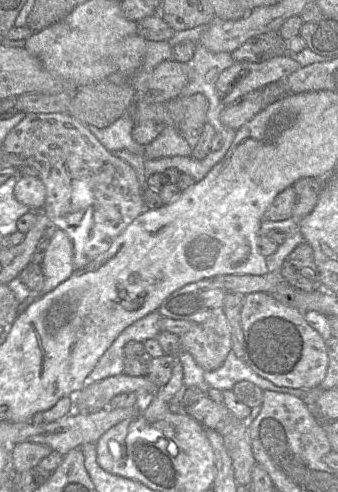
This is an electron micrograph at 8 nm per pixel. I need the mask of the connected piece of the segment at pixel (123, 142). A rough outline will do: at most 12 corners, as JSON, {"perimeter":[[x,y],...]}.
{"perimeter":[[133,107],[106,127],[86,127],[110,152],[143,156],[132,137]]}

